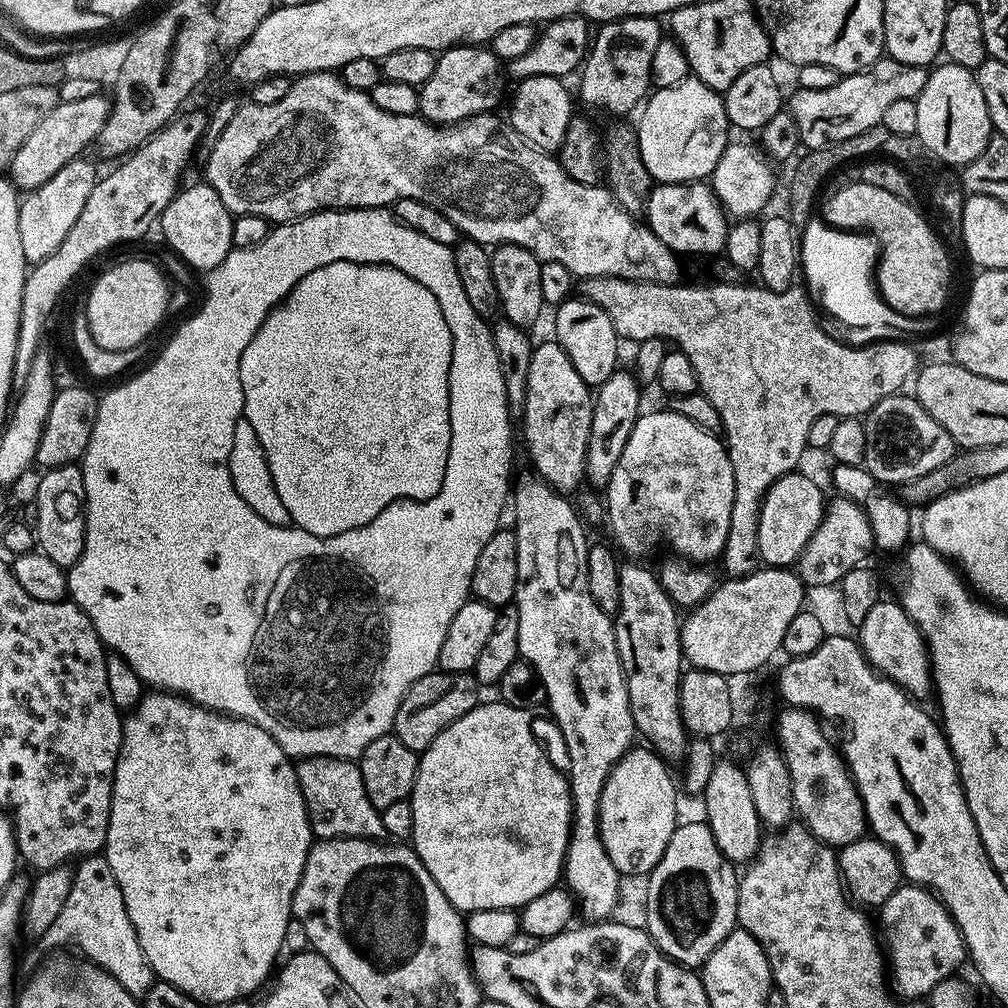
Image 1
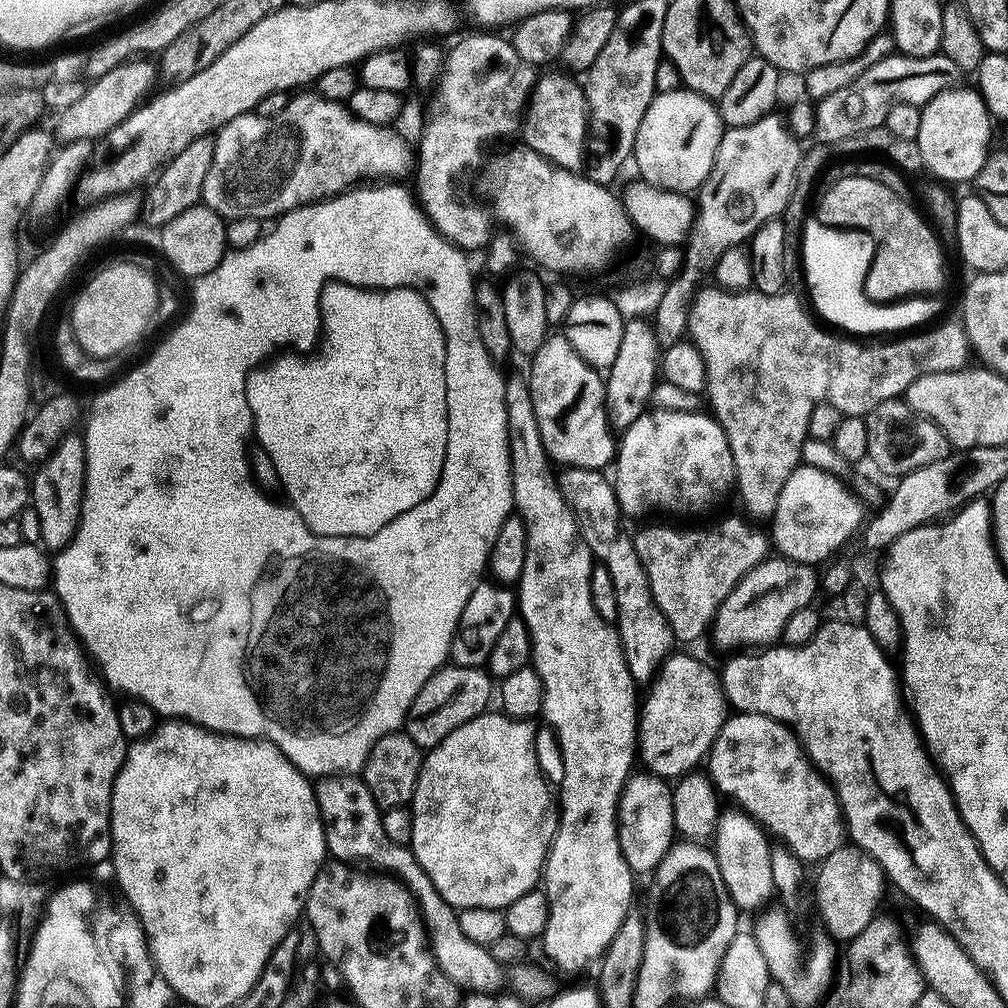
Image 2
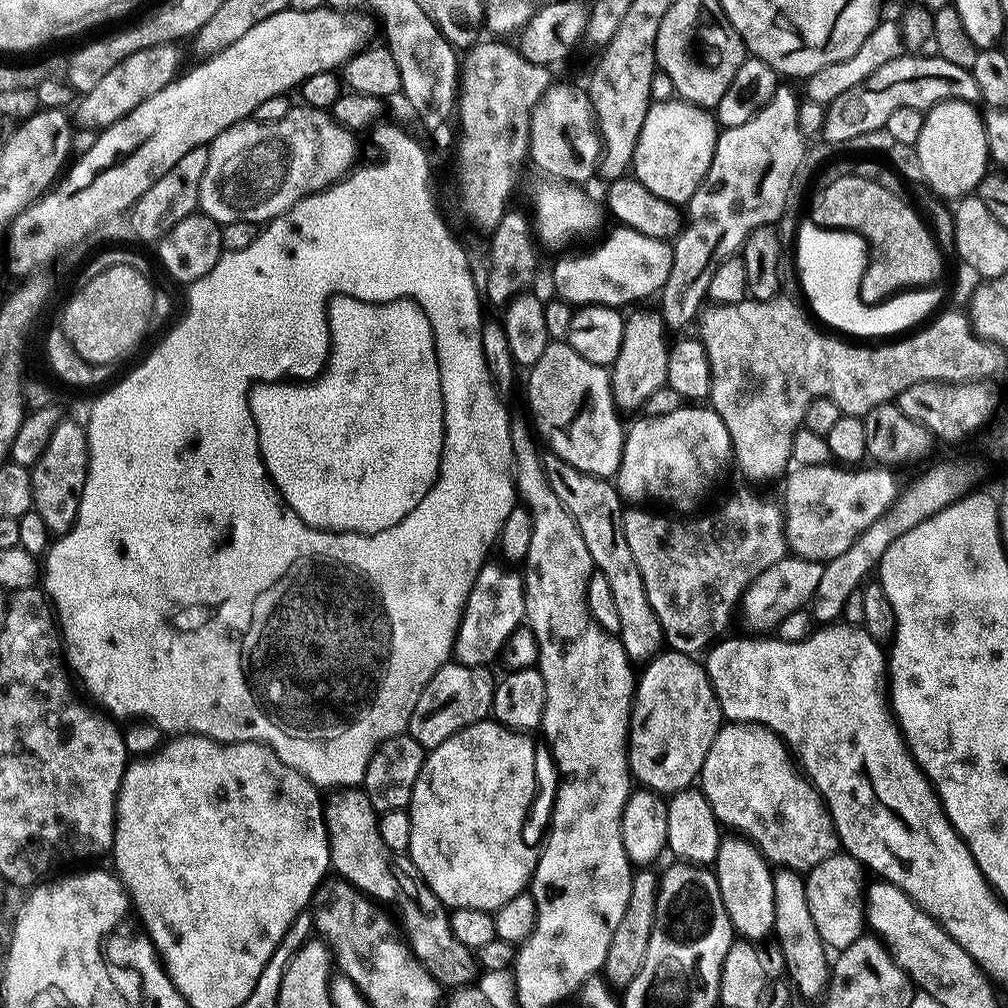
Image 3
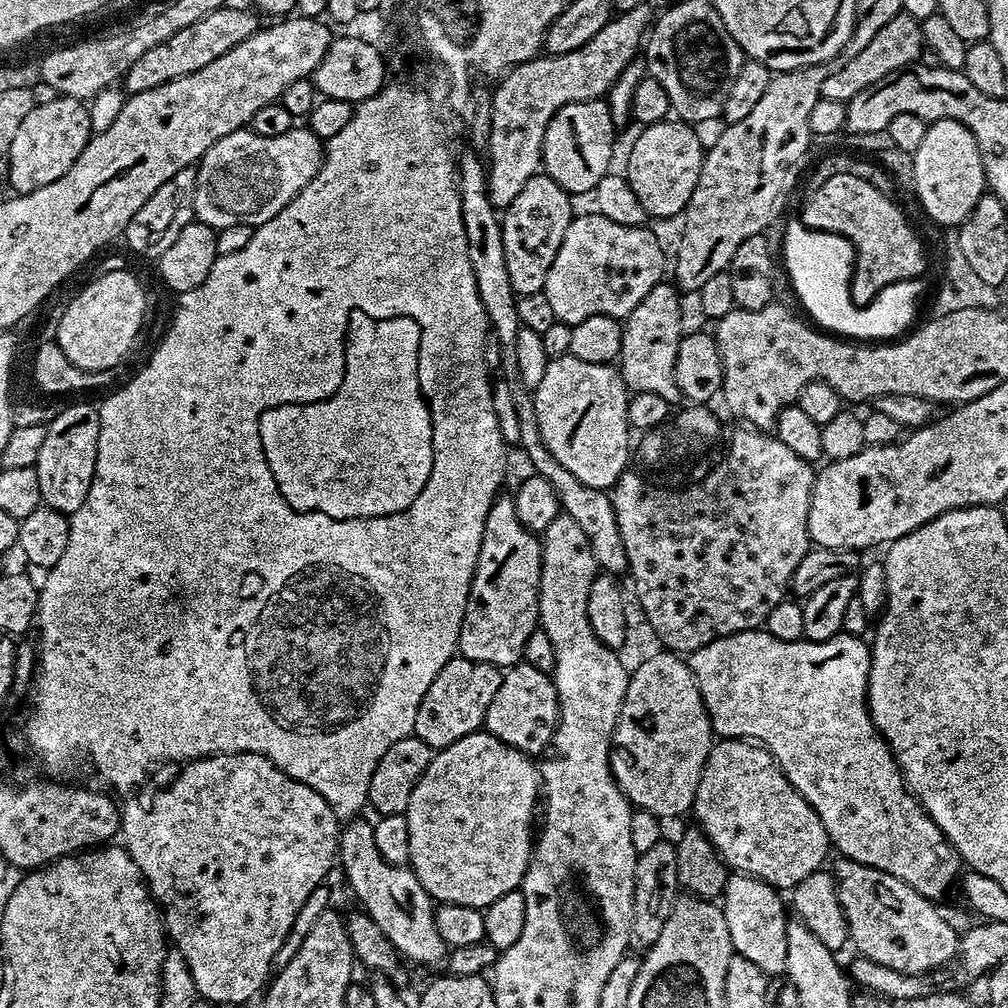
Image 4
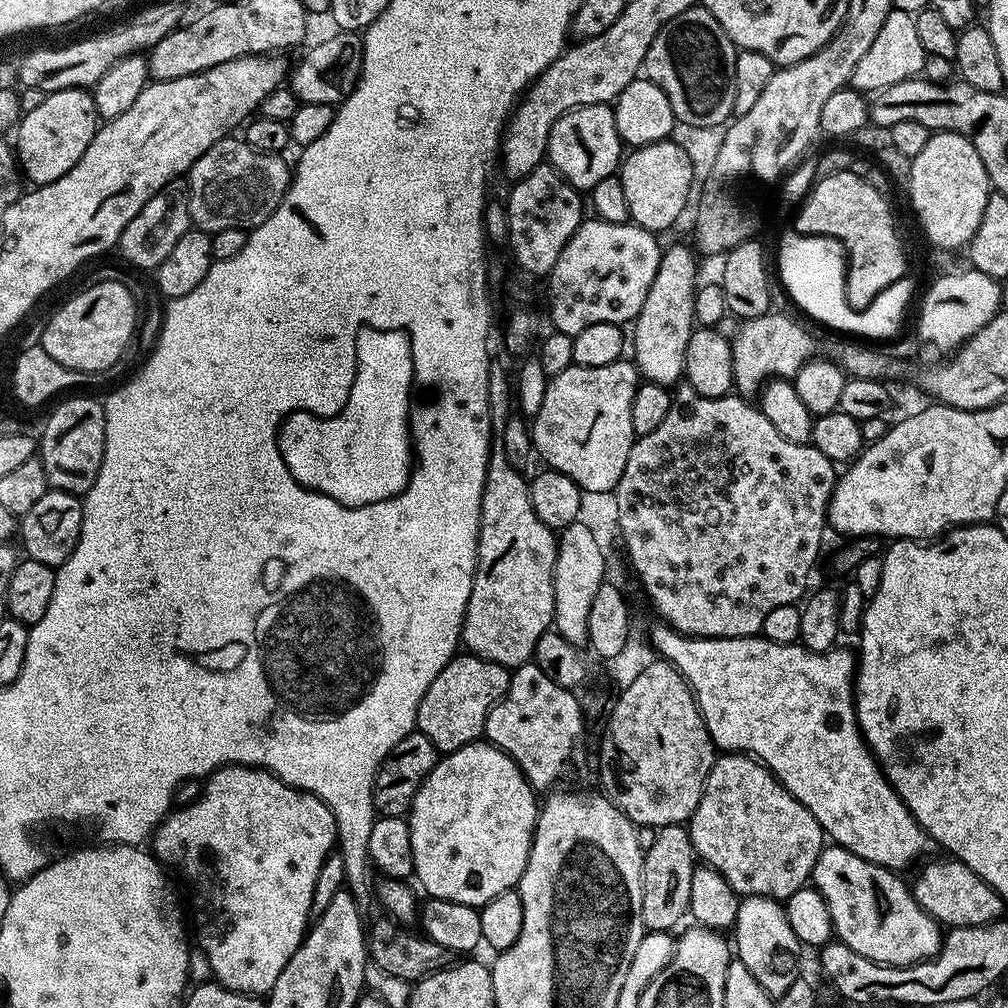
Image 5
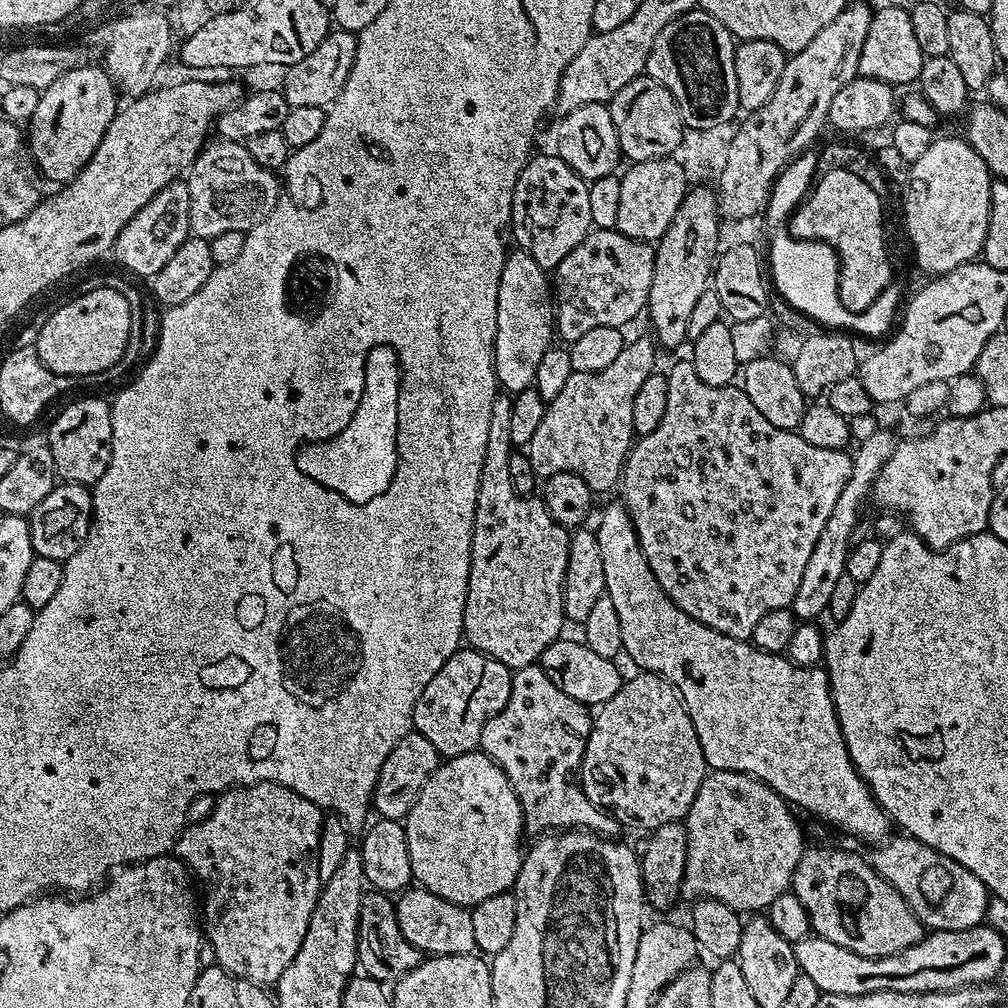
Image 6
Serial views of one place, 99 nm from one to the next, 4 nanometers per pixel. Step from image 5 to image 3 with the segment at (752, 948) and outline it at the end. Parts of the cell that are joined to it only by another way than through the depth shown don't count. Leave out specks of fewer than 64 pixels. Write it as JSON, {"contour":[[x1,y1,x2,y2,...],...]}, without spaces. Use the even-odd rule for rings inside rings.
{"contour":[[746,838,739,839,721,839,714,863,716,881,733,929,739,935,741,932,745,941,760,942,774,926,774,872,755,844]]}

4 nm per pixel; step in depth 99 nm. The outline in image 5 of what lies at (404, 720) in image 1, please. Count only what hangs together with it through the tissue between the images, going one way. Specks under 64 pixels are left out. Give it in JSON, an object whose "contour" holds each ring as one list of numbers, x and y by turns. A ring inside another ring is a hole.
{"contour":[[471,654,457,655,444,667,442,674,430,682,416,711,416,728,426,738,430,738,430,742,434,742,440,754,477,743,484,736,488,711,503,698,509,679,509,669,502,664]]}

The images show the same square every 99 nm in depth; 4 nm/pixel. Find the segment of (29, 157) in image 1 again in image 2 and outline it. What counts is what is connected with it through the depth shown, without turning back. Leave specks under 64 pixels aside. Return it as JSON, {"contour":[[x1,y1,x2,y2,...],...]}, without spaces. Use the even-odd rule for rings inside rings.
{"contour":[[133,58,123,64,112,66,108,73,95,77,85,87,82,98,74,102,70,110,59,113,55,135,61,136,64,144,75,140,99,141,99,136,107,137,132,112,140,107,153,80,157,67,148,58],[145,95,145,96,144,96],[144,96,144,97,143,97]]}

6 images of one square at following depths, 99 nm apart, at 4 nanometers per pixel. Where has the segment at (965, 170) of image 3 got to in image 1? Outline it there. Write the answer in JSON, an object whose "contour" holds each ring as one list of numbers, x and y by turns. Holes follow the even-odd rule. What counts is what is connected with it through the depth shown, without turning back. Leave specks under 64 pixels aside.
{"contour":[[947,62,941,65,941,68,933,67,929,71,926,86,915,99,918,106,916,135,925,149,940,159,937,161,948,166,963,166,982,154,986,142,994,135,994,129,975,71]]}

